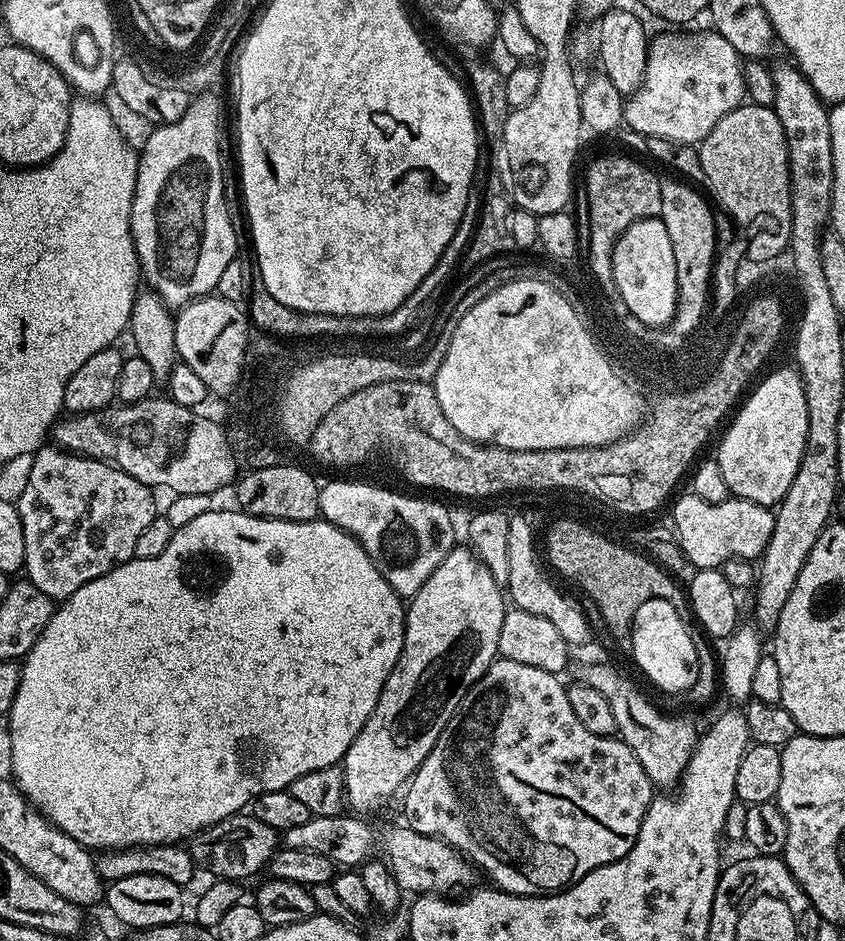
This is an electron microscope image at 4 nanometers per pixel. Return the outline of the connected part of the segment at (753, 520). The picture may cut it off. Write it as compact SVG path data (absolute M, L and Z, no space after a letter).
M685 492L674 508L674 527L680 548L695 569L720 568L733 559L759 559L774 530L775 513L748 499L730 496L726 502L710 503Z

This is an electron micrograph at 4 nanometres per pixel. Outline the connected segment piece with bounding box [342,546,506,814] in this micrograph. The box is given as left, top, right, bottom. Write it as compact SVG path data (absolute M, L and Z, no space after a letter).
M454 546L449 550L446 554L446 558L442 558L442 562L434 570L434 574L430 574L430 578L424 583L422 590L418 590L418 594L414 594L407 601L406 615L404 617L404 645L400 651L398 662L394 666L392 673L386 678L386 682L382 686L382 694L378 698L378 702L374 706L370 718L362 726L358 738L354 738L350 750L344 756L342 761L344 794L347 807L351 809L353 813L368 814L364 812L378 811L396 791L397 795L397 793L407 785L408 781L412 779L412 775L418 770L418 766L426 758L426 754L430 754L434 742L438 742L442 730L448 727L448 724L452 720L452 716L460 709L460 704L464 701L465 694L484 677L484 671L491 666L493 660L497 659L498 634L502 631L502 618L506 611L506 596L502 591L502 585L494 578L494 574L490 574L490 570L486 570L486 566L476 557L471 547L460 547L461 546Z

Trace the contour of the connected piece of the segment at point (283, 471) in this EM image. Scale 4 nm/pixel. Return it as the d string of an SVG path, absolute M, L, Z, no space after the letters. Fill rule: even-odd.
M281 462L266 469L248 470L235 481L239 511L267 520L306 522L320 516L321 485L304 468ZM244 476L244 477L243 477Z

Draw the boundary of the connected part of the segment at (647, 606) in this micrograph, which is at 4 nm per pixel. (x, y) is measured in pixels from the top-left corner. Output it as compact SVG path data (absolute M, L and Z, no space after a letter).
M654 598L650 602L642 602L642 606L638 606L638 610L632 619L632 647L630 655L636 659L637 666L644 671L645 678L654 687L661 688L664 692L691 693L693 686L696 685L697 680L700 678L698 650L690 639L688 630L689 625L686 623L685 617L680 616L678 610L674 610L674 606L670 606L670 602L666 602L662 598Z

